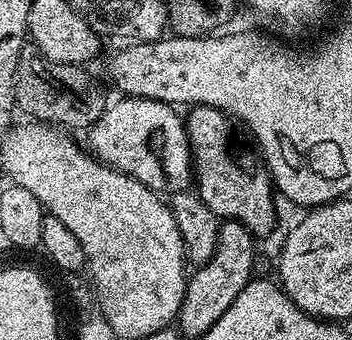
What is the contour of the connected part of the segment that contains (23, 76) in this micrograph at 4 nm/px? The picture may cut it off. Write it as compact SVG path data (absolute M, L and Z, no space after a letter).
M25 43L18 70L16 71L16 107L21 113L25 112L25 117L42 124L51 124L59 126L64 130L73 130L72 128L81 128L87 130L91 128L92 123L104 113L106 99L104 92L87 76L83 67L74 64L56 64L53 60L48 60L35 44Z

